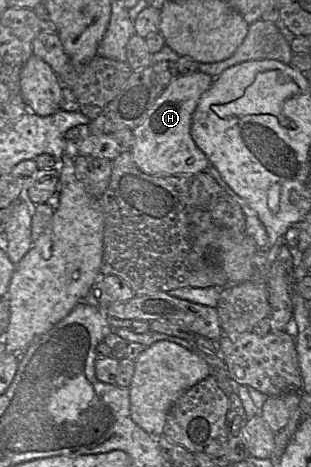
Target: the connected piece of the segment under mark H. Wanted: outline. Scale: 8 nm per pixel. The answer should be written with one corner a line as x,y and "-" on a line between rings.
201,71
180,75
159,94
134,133
131,153
137,167
148,175
190,175
205,171
210,162
191,134
192,117
201,96
214,78

